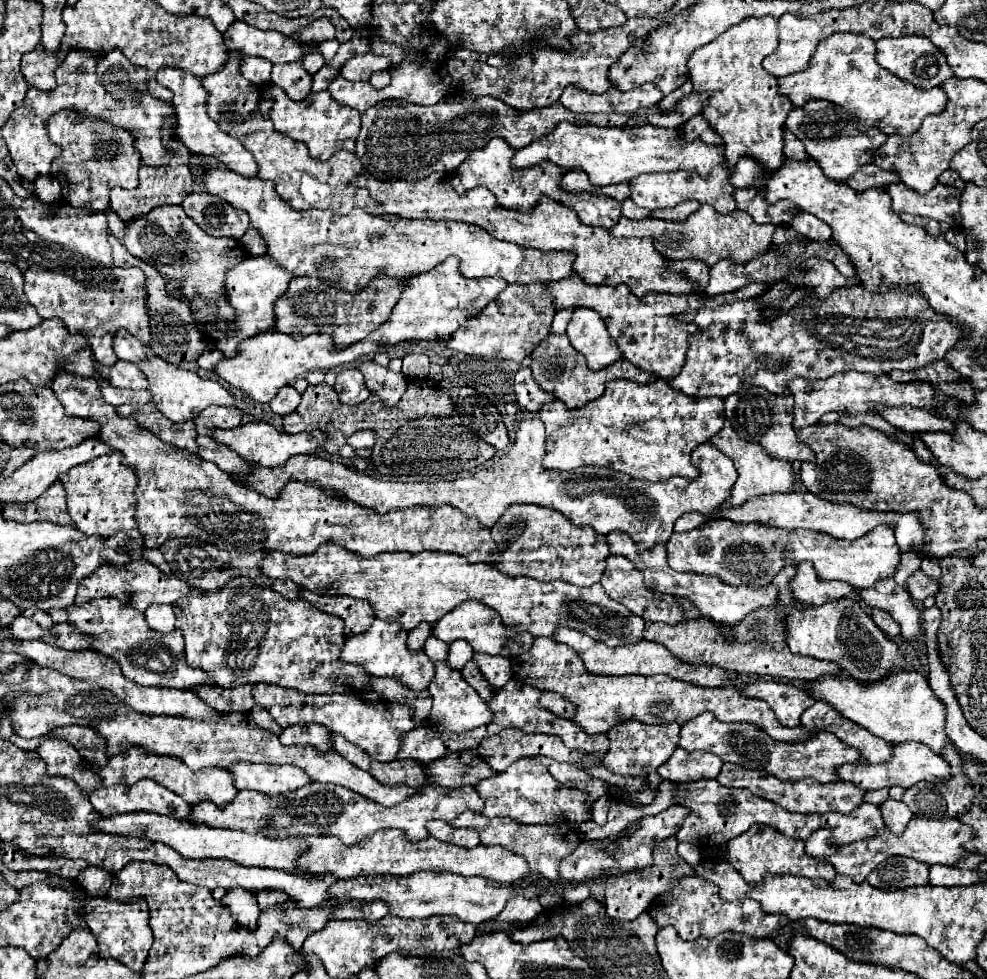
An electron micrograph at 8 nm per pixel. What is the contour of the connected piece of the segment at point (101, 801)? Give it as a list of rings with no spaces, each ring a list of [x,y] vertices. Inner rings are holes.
[[[142,779],[134,785],[100,787],[96,793],[92,793],[90,803],[100,815],[152,811],[186,819],[192,813],[192,805],[152,779]]]

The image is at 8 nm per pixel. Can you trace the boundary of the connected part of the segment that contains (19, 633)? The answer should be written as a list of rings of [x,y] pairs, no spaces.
[[[16,617],[14,627],[10,625],[10,635],[20,637],[20,639],[36,639],[38,637],[38,627],[36,627],[36,623],[28,625],[28,619],[24,619],[24,617]]]

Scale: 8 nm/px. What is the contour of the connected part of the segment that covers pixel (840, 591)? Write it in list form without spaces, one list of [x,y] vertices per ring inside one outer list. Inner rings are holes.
[[[804,561],[796,567],[796,577],[792,579],[792,593],[798,601],[806,605],[822,605],[824,601],[848,597],[852,593],[852,585],[844,581],[824,581],[816,575],[814,565]]]

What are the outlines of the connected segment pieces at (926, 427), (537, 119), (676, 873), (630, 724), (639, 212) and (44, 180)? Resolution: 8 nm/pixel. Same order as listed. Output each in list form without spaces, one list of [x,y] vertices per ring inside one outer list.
[[[884,409],[882,417],[904,433],[926,433],[926,431],[956,433],[956,427],[950,419],[924,413],[924,409]]]
[[[444,97],[444,101],[432,107],[412,105],[402,99],[386,99],[362,113],[356,155],[362,159],[364,167],[368,167],[368,173],[380,181],[420,181],[434,171],[454,171],[472,149],[484,147],[492,137],[504,137],[508,143],[512,143],[512,147],[520,149],[540,139],[542,135],[548,135],[562,121],[572,125],[612,127],[624,125],[630,119],[632,115],[628,113],[572,113],[560,103],[542,109],[518,111],[494,97]]]
[[[670,837],[668,841],[660,841],[656,843],[654,849],[654,865],[644,869],[644,871],[636,871],[636,873],[626,873],[624,877],[608,877],[606,879],[606,915],[614,917],[614,919],[624,919],[624,921],[632,921],[638,917],[638,913],[646,911],[650,907],[650,903],[670,891],[682,877],[690,877],[696,875],[694,869],[678,855],[676,851],[676,837]]]
[[[628,719],[622,721],[620,725],[612,727],[608,731],[608,739],[610,739],[610,747],[604,755],[604,767],[612,773],[628,773],[632,777],[646,773],[648,785],[652,787],[654,795],[658,795],[658,787],[662,783],[662,777],[656,773],[656,769],[670,757],[670,753],[676,749],[678,743],[678,733],[680,733],[680,725],[676,723],[664,723],[664,725],[646,725],[640,723],[636,719]]]
[[[626,199],[626,201],[622,203],[622,215],[628,217],[628,219],[644,219],[644,217],[650,217],[648,209],[640,209],[640,207],[634,205],[634,201],[630,201],[630,199]]]
[[[38,177],[36,179],[36,195],[44,201],[44,203],[54,203],[58,201],[60,195],[60,183],[54,177]]]

